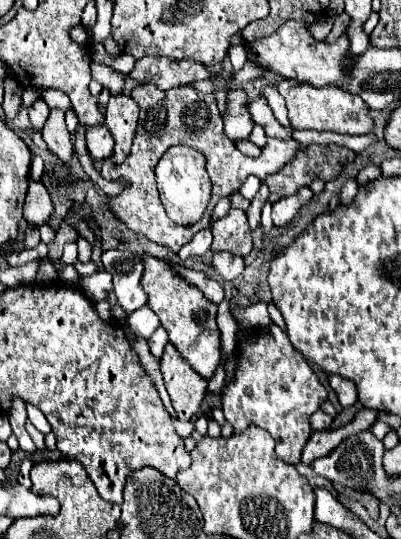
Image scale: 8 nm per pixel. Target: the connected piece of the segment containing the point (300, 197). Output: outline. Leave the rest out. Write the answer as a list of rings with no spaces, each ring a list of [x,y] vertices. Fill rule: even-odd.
[[[302,188],[302,190],[298,190],[294,196],[290,196],[290,198],[286,198],[286,200],[278,200],[278,202],[272,206],[272,222],[274,222],[274,226],[282,228],[282,226],[292,224],[294,216],[298,214],[298,210],[300,210],[302,206],[306,206],[306,204],[310,202],[310,198],[312,198],[310,188]]]

